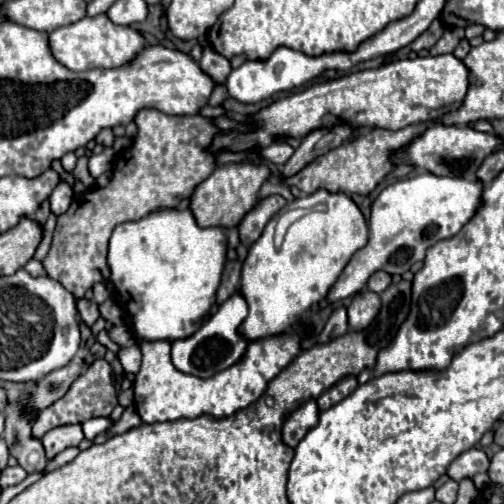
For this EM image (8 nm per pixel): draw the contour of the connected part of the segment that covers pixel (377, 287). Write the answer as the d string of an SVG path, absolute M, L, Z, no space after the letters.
M374 272L372 276L370 276L370 280L368 280L368 288L372 290L372 292L384 292L388 286L390 286L390 282L392 282L392 278L390 278L390 274L388 272Z

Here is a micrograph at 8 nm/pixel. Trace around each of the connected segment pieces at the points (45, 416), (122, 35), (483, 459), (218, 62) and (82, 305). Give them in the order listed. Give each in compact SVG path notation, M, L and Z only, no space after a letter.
M104 358L94 360L72 382L72 388L68 388L68 392L60 400L56 400L56 404L50 404L48 408L44 408L36 416L36 420L32 422L32 436L40 440L48 430L52 430L56 426L64 426L64 424L84 424L86 420L94 418L94 416L110 416L116 406L118 406L118 392L116 392L114 382L112 382L112 366Z
M106 14L94 18L86 16L76 24L58 28L50 34L50 48L54 58L74 72L92 70L92 68L120 68L132 62L144 50L144 46L146 46L146 38L138 30L130 26L116 26L108 20Z
M470 448L464 454L460 454L450 466L448 466L448 476L454 480L462 480L462 478L472 478L478 472L488 472L490 460L486 456L484 450L478 448Z
M210 46L204 48L202 58L200 58L198 64L200 64L202 72L208 74L216 84L222 84L222 82L228 78L230 70L232 70L232 68L230 68L230 62L228 62L222 54L214 52Z
M78 300L78 312L80 312L80 318L86 326L92 326L98 318L100 318L100 312L98 312L98 304L96 302L88 302L88 300Z

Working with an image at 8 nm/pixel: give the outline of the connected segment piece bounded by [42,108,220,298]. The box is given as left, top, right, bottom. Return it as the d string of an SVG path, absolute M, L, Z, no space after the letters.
M146 108L146 110L138 112L136 124L138 124L138 134L134 138L134 144L128 150L128 154L118 154L110 184L106 188L94 188L82 196L74 196L68 212L58 216L58 220L56 220L52 248L42 264L46 268L46 274L50 278L58 280L70 294L74 294L74 298L82 298L86 294L86 290L92 288L92 284L106 282L106 278L108 278L108 266L106 266L108 240L110 240L112 230L118 224L138 220L160 208L174 208L174 198L178 198L178 200L190 198L194 188L200 182L204 182L214 170L216 154L212 154L208 150L208 146L210 146L214 134L220 132L220 128L216 128L210 118L204 118L200 114L168 116L160 110Z

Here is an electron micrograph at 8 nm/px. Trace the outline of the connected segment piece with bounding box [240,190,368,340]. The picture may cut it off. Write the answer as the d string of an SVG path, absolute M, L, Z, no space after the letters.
M318 190L310 196L296 198L284 210L288 210L290 206L316 206L318 202L324 204L326 210L308 214L308 218L318 218L316 234L310 232L310 236L304 238L302 234L300 238L300 234L296 236L294 224L294 228L290 226L290 230L286 232L284 244L276 248L274 226L280 218L280 214L276 214L266 224L262 236L250 246L240 274L240 294L248 304L248 316L240 324L240 334L246 340L264 340L268 336L278 336L280 332L292 332L300 318L314 304L320 304L326 298L354 252L364 248L364 244L368 242L368 226L362 212L352 202L352 198L342 192L330 194L326 190Z

